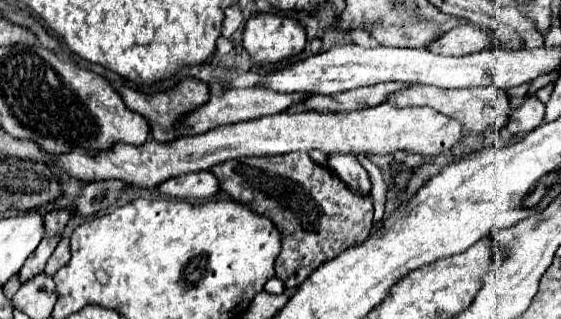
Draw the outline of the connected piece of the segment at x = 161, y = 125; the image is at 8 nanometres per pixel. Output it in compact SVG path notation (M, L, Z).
M184 77L174 89L168 89L168 91L158 91L158 93L142 93L138 89L132 89L128 85L120 85L118 89L120 97L124 99L124 103L128 105L130 111L136 111L140 113L142 117L146 117L146 121L150 123L150 133L156 141L172 141L176 139L176 133L172 131L172 125L178 117L182 117L184 113L188 113L190 109L206 103L208 99L208 85L198 81L198 79L190 79L190 77Z

